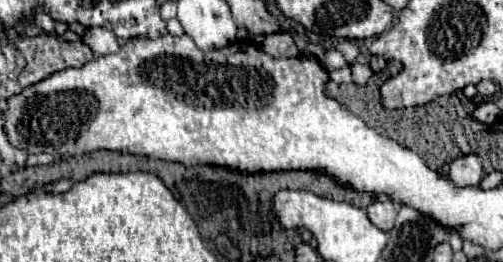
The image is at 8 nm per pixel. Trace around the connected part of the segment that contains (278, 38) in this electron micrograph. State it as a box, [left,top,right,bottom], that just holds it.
[262,32,300,58]

